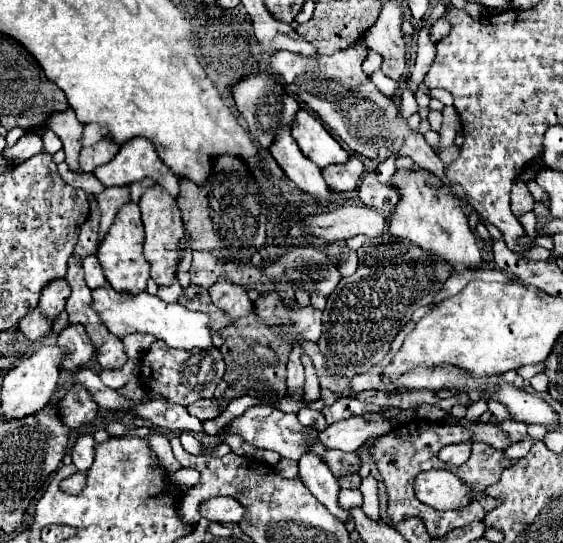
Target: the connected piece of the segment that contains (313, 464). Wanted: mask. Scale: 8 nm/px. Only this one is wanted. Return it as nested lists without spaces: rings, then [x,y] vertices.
[[[314,452],[304,454],[302,460],[298,462],[298,468],[300,468],[300,478],[302,478],[302,482],[310,488],[310,492],[312,492],[340,522],[346,522],[350,514],[348,514],[348,510],[340,508],[340,504],[338,504],[340,486],[338,486],[338,480],[334,478],[334,474],[330,472],[330,468],[328,468]]]

